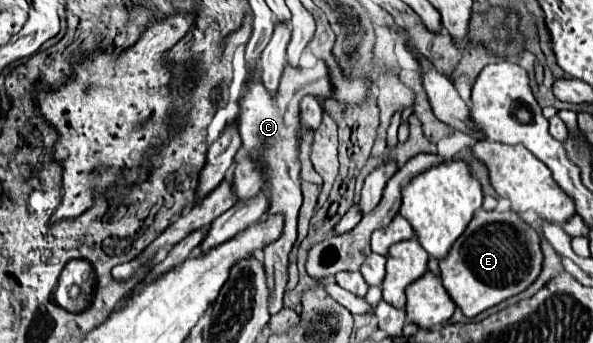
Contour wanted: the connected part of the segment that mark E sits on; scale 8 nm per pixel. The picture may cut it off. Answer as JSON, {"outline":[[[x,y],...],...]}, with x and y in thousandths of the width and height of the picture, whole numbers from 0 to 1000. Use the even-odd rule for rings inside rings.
{"outline":[[[809,606],[779,688],[762,711],[755,746],[742,758],[742,810],[769,892],[789,927],[799,927],[847,875],[884,851],[911,805],[914,758],[907,676],[867,612],[840,618]]]}

